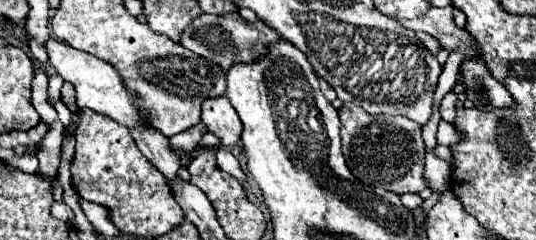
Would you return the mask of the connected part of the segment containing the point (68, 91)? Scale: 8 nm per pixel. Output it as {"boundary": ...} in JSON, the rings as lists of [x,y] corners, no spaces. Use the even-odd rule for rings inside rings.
{"boundary":[[[64,83],[62,85],[62,97],[60,97],[62,101],[64,101],[64,105],[74,113],[74,111],[78,111],[78,107],[76,107],[76,93],[74,93],[74,87],[72,87],[72,83]]]}

